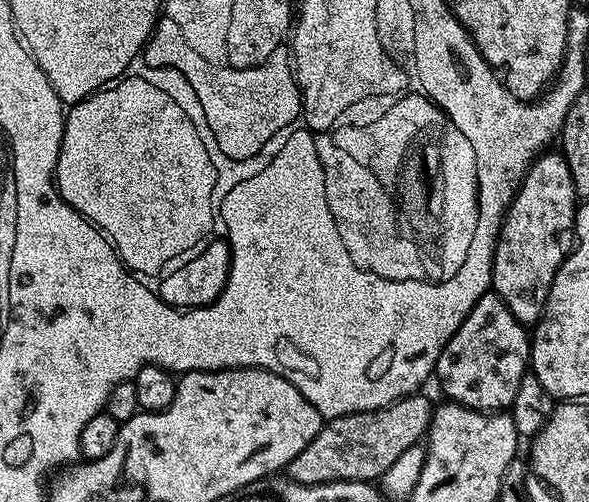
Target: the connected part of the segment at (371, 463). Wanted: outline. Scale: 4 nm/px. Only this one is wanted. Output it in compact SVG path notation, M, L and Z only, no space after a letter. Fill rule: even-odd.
M417 392L380 410L325 421L318 436L290 460L287 477L307 486L327 482L372 482L375 474L376 477L384 475L406 448L417 445L427 435L433 409L434 402L424 392Z

